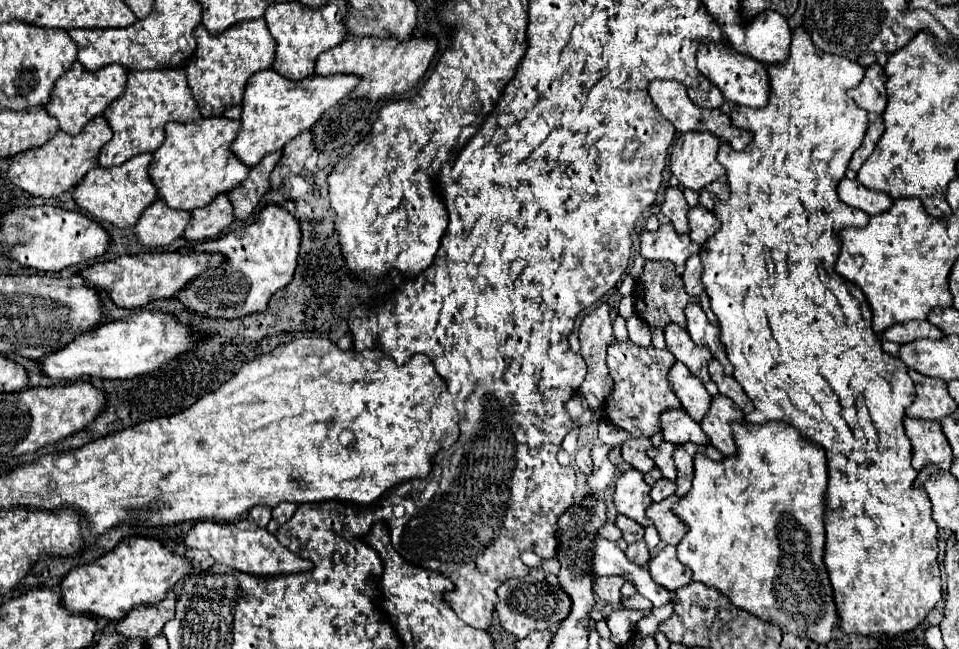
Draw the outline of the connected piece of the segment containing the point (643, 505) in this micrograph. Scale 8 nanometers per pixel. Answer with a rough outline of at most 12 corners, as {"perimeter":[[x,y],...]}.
{"perimeter":[[633,468],[619,476],[613,502],[619,514],[641,526],[651,504],[643,474]]}

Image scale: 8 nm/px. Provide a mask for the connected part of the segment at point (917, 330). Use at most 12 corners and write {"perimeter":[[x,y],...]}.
{"perimeter":[[927,320],[895,324],[883,338],[909,344],[919,338],[941,338],[943,332]]}

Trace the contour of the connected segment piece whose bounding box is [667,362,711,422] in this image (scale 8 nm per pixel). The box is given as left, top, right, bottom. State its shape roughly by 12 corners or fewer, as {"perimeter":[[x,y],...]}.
{"perimeter":[[681,362],[667,376],[681,406],[701,422],[711,404],[705,384]]}

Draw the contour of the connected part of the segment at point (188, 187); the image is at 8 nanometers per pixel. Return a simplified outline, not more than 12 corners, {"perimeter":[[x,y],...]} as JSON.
{"perimeter":[[229,118],[165,126],[149,180],[195,210],[245,180]]}

